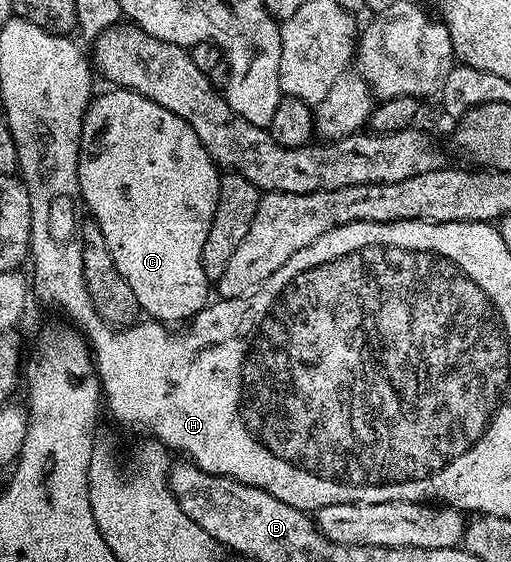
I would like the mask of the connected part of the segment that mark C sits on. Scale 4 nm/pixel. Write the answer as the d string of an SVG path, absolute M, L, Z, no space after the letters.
M107 90L104 96L96 95L87 108L83 119L83 132L79 136L79 194L82 203L87 203L90 219L96 220L101 226L101 234L105 234L105 242L109 242L109 254L113 254L113 262L117 262L117 270L121 270L121 278L129 282L133 294L137 294L140 309L150 319L160 322L171 320L190 321L201 309L207 307L207 287L209 281L201 266L201 250L205 246L205 238L209 238L209 226L213 222L213 214L219 197L220 169L211 155L205 150L201 138L177 114L165 110L157 102L147 100L134 90Z

